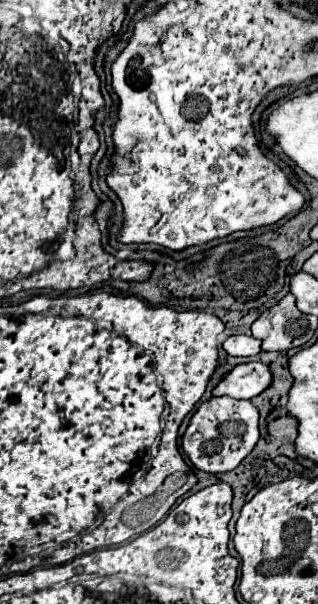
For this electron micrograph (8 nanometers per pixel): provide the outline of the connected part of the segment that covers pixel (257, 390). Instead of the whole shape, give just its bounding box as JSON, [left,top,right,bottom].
[214,361,270,399]

